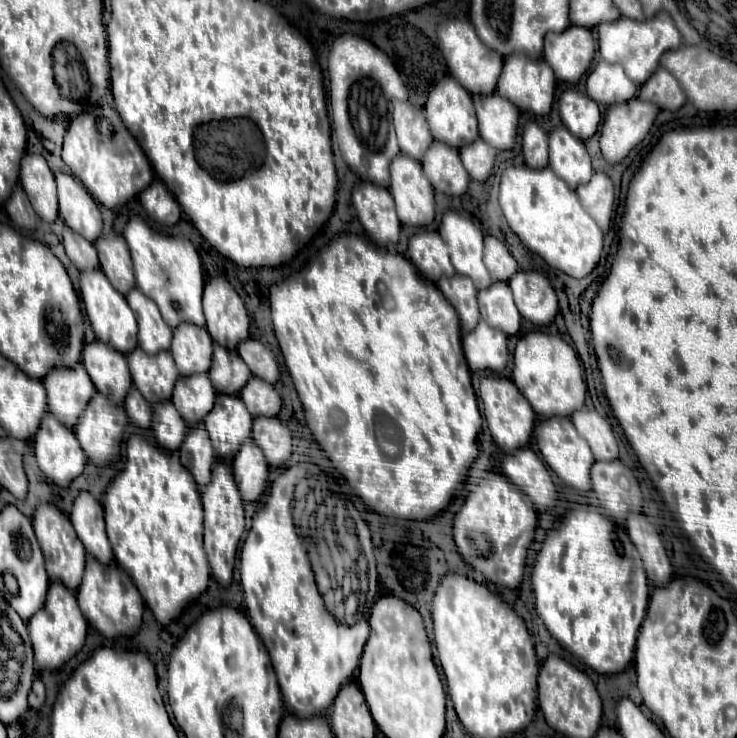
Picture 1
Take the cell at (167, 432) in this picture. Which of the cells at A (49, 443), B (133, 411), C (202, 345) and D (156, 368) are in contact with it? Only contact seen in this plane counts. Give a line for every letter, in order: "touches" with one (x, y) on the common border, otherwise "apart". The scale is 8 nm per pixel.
A: apart
B: touches (150, 417)
C: apart
D: touches (161, 400)

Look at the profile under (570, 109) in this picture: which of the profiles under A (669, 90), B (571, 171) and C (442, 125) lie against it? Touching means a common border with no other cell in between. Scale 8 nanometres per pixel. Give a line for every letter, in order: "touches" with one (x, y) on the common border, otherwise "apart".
A: apart
B: touches (571, 132)
C: apart

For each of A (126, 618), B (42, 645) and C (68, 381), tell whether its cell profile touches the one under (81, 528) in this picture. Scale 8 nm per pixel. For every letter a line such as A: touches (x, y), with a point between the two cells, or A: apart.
A: touches (98, 559)
B: apart
C: apart

